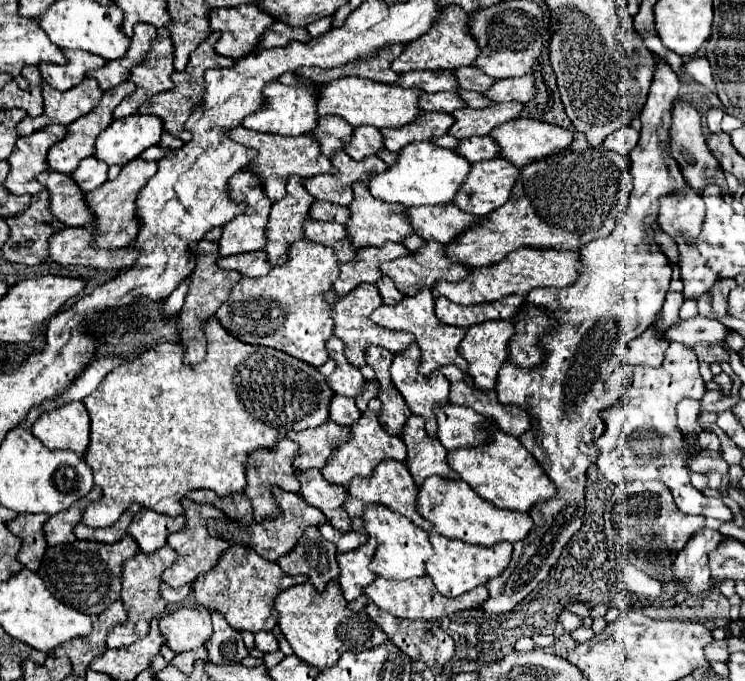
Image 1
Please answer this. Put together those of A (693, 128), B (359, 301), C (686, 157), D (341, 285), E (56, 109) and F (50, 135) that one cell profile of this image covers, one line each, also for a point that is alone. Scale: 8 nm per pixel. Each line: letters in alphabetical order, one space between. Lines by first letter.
A C
B
D
E
F

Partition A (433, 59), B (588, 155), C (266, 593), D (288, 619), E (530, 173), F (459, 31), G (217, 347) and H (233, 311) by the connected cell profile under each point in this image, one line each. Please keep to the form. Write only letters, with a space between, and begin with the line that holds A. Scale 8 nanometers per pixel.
A F
B E
C
D
G
H

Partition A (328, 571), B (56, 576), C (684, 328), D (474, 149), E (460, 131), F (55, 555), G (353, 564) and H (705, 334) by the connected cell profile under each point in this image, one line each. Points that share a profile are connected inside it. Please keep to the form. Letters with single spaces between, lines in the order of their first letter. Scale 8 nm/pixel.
A
B F
C H
D
E
G

